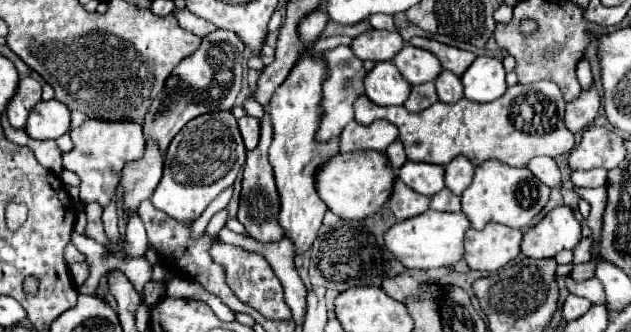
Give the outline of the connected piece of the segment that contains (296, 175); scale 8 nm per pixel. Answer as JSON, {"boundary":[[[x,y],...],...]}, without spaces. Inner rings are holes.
{"boundary":[[[303,56],[269,102],[271,122],[273,122],[273,144],[269,148],[269,162],[273,166],[277,192],[281,198],[279,226],[283,228],[285,238],[293,242],[295,254],[305,254],[313,246],[323,222],[323,214],[327,212],[327,206],[315,194],[313,176],[327,158],[339,152],[337,138],[333,138],[329,144],[315,142],[315,132],[321,120],[319,102],[321,102],[321,84],[325,80],[325,74],[327,72],[321,60]]]}

